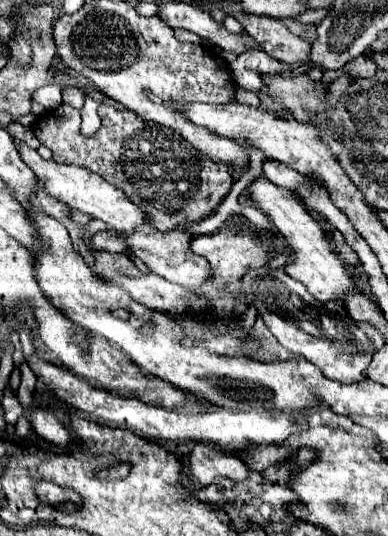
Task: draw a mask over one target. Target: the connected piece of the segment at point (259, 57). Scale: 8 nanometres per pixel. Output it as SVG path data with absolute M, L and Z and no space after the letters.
M254 48L254 50L246 50L230 64L230 74L234 82L240 84L242 88L250 92L260 92L260 84L262 84L260 76L276 74L276 72L290 70L290 68L294 66L280 66L280 62L266 56L262 50Z

